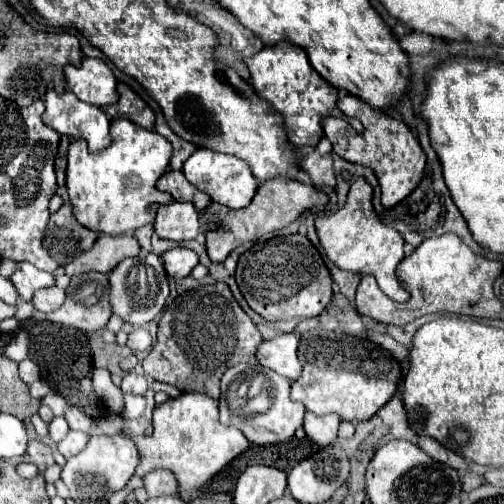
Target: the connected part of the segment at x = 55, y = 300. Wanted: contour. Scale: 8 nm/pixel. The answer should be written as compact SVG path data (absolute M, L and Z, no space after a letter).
M56 285L54 287L46 287L46 289L36 291L36 295L32 297L32 305L38 311L54 311L64 303L64 295L66 295L66 291L56 287Z

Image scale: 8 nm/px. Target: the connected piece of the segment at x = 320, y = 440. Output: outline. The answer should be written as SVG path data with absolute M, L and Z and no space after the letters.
M306 413L304 417L304 431L306 435L318 443L318 445L330 445L334 443L338 437L338 425L340 425L340 417L336 413L330 415L314 415L314 413Z

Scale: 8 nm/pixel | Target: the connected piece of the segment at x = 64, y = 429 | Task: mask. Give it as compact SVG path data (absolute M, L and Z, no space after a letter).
M54 417L54 419L50 421L48 429L50 429L50 437L52 437L52 441L56 441L56 443L62 441L62 439L66 437L66 433L70 431L68 421L66 421L64 417Z

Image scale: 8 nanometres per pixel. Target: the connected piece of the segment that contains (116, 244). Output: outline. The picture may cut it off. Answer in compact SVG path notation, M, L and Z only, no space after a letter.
M98 235L94 247L78 255L72 263L64 267L66 275L82 275L88 271L110 273L122 259L136 257L140 253L140 245L134 235Z

